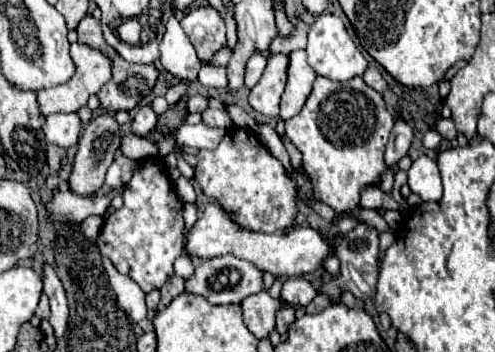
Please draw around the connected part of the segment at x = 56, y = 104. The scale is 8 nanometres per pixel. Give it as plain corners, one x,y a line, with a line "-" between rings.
78,42
72,44
70,46
70,56
72,56
74,66
76,66
74,76
66,84
52,86
52,88
42,88
42,92
36,92
38,94
40,112
44,116
54,114
54,112
76,112
78,108
86,106
88,96
96,94
100,90
100,86
106,84
110,80
110,76
112,76
112,72
110,72
110,60
102,52
98,52
98,50
94,50
94,48
86,46
86,44
78,44

